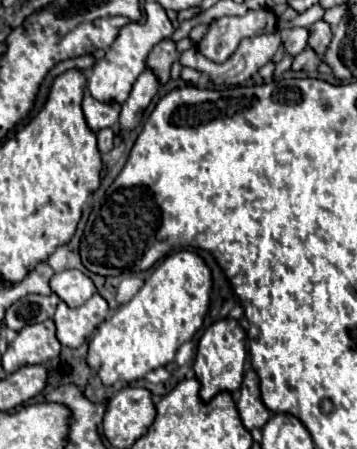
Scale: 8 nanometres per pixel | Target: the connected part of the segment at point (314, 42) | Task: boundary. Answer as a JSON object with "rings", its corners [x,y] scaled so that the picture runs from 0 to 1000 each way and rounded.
{"rings":[[[891,45],[874,62],[868,62],[868,85],[863,85],[863,102],[885,116],[885,120],[908,120],[908,111],[919,107],[930,85],[930,67],[908,45]]]}

